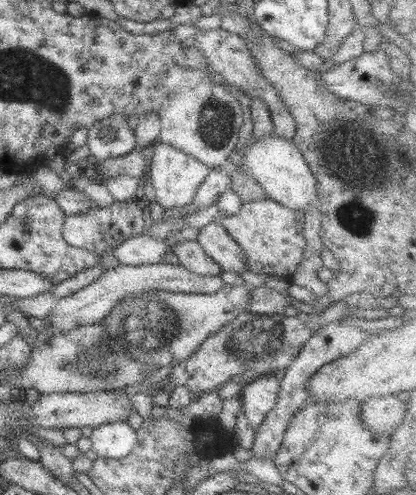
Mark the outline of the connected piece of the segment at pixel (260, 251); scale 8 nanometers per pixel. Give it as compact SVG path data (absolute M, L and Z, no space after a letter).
M271 199L244 201L238 213L221 215L218 222L242 249L245 268L256 274L292 276L308 249L303 235L305 213L286 208Z

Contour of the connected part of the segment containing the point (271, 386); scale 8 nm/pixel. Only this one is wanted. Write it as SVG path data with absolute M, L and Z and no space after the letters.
M261 376L244 383L239 396L254 434L277 403L280 387L280 380L274 376Z

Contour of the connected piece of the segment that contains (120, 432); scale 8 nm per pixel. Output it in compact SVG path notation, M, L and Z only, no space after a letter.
M127 421L101 424L90 435L93 447L100 458L121 459L130 454L136 444L136 430Z

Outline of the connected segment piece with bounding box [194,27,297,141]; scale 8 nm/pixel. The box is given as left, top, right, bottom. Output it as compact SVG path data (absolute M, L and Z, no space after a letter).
M220 27L200 31L195 34L194 37L196 38L194 48L200 50L200 53L204 55L206 63L208 63L208 69L210 68L215 77L237 90L246 92L252 99L260 98L262 102L265 102L265 104L268 105L268 110L273 121L273 135L284 140L292 141L297 128L295 119L291 116L290 112L287 111L287 106L284 105L284 102L280 100L278 90L276 90L268 80L265 80L261 76L261 72L258 72L256 69L257 63L251 56L251 50L248 49L245 38L221 29Z

